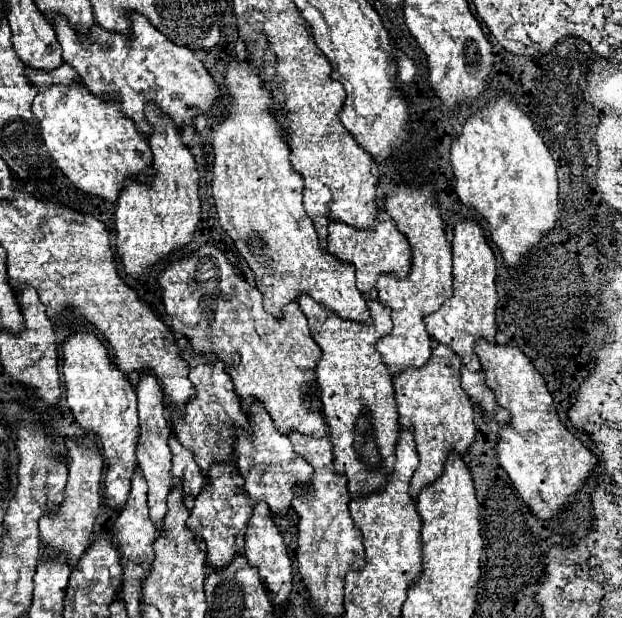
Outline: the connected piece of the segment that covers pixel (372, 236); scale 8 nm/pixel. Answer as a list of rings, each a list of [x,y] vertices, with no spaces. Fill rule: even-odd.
[[[381,219],[375,229],[361,231],[361,229],[349,229],[349,225],[343,225],[339,221],[333,221],[329,227],[329,247],[327,251],[349,265],[355,267],[357,273],[357,289],[367,297],[377,297],[377,277],[383,273],[395,275],[395,277],[407,277],[411,271],[411,249],[407,239],[395,229],[395,223],[391,219]]]

